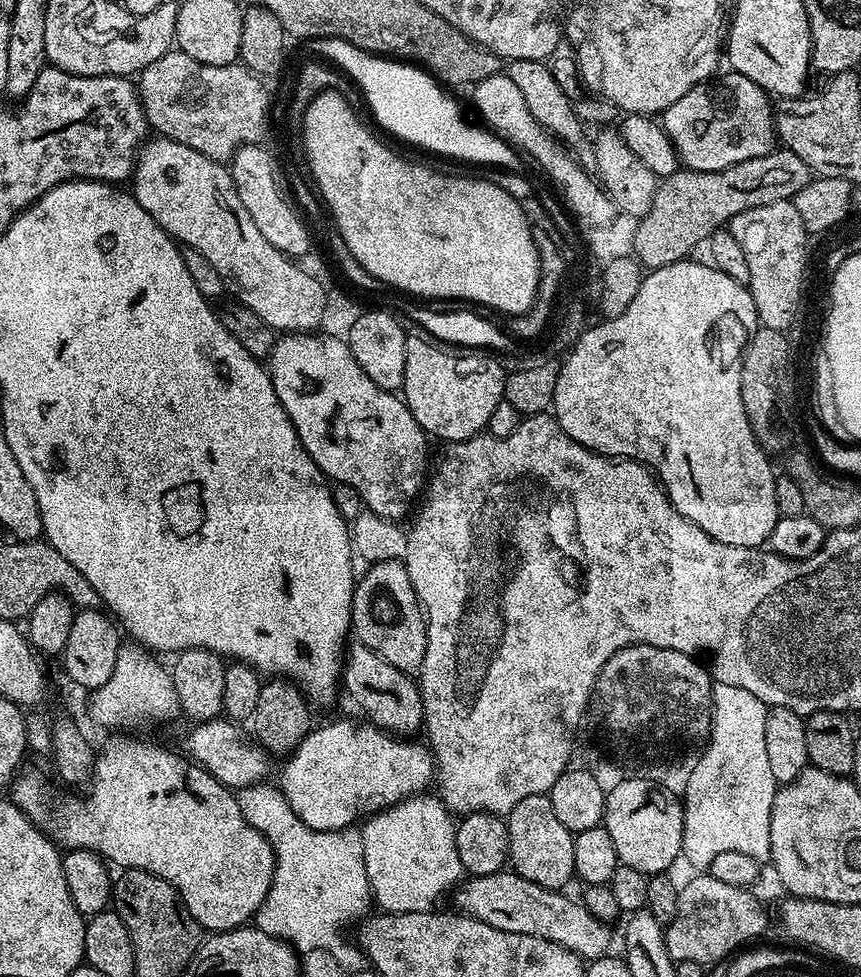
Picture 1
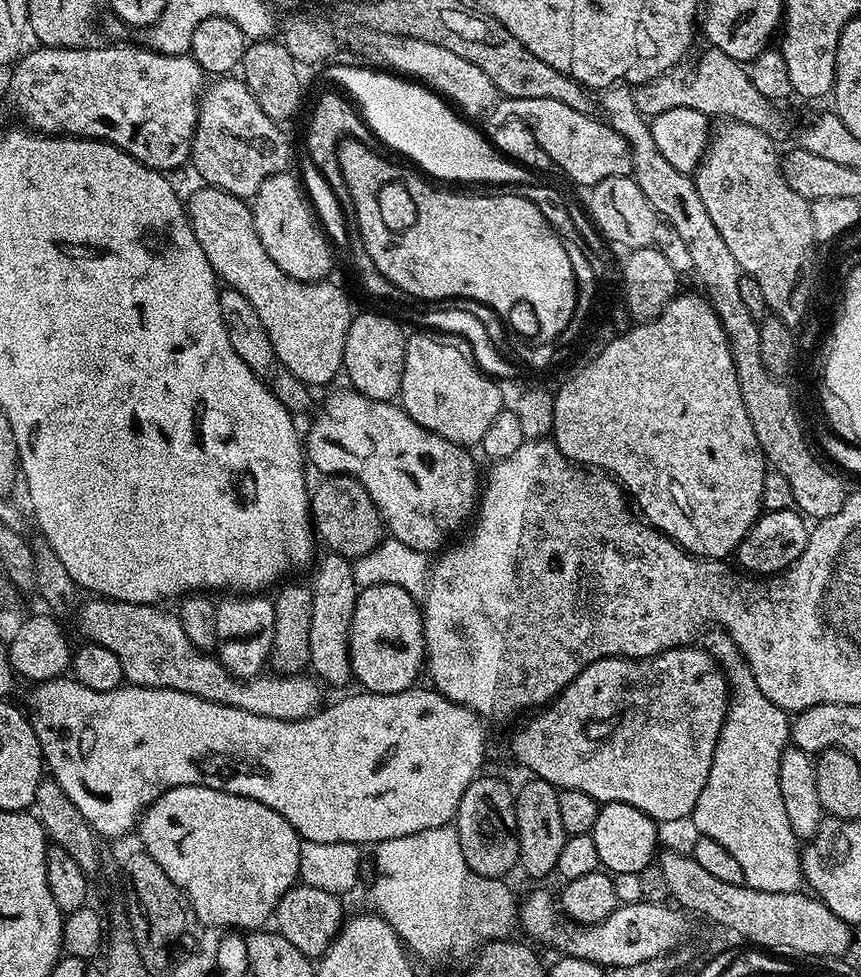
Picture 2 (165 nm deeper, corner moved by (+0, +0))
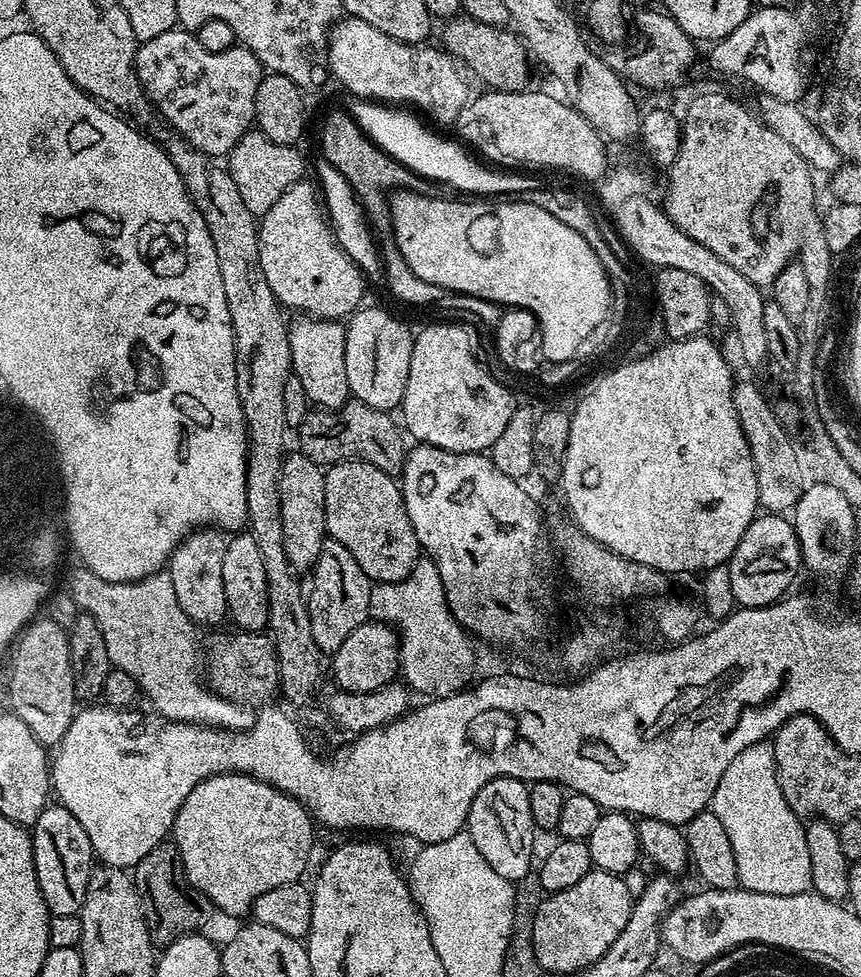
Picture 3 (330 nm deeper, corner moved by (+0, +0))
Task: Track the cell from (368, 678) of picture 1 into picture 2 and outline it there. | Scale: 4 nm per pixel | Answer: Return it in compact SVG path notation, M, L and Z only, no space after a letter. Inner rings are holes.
M328 554L325 557L320 564L320 569L316 572L316 577L310 580L312 590L312 613L310 614L312 663L310 668L325 685L326 683L344 684L347 680L353 679L352 663L348 653L348 635L352 629L358 589L354 582L352 565L347 556Z

